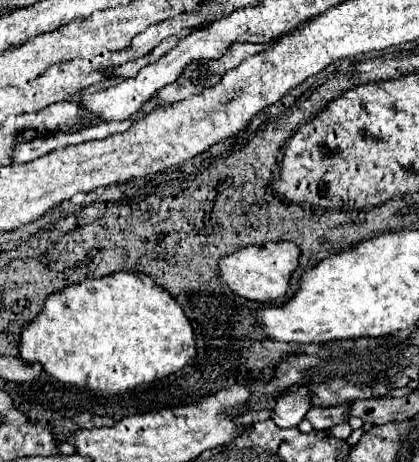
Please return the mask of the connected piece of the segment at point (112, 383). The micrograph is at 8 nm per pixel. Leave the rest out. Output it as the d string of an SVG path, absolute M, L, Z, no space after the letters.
M115 272L105 278L85 280L49 296L43 312L21 332L21 358L39 362L43 368L65 384L75 384L105 394L131 392L139 386L157 382L187 364L197 356L197 342L193 326L177 300L153 282L151 276L137 272Z

